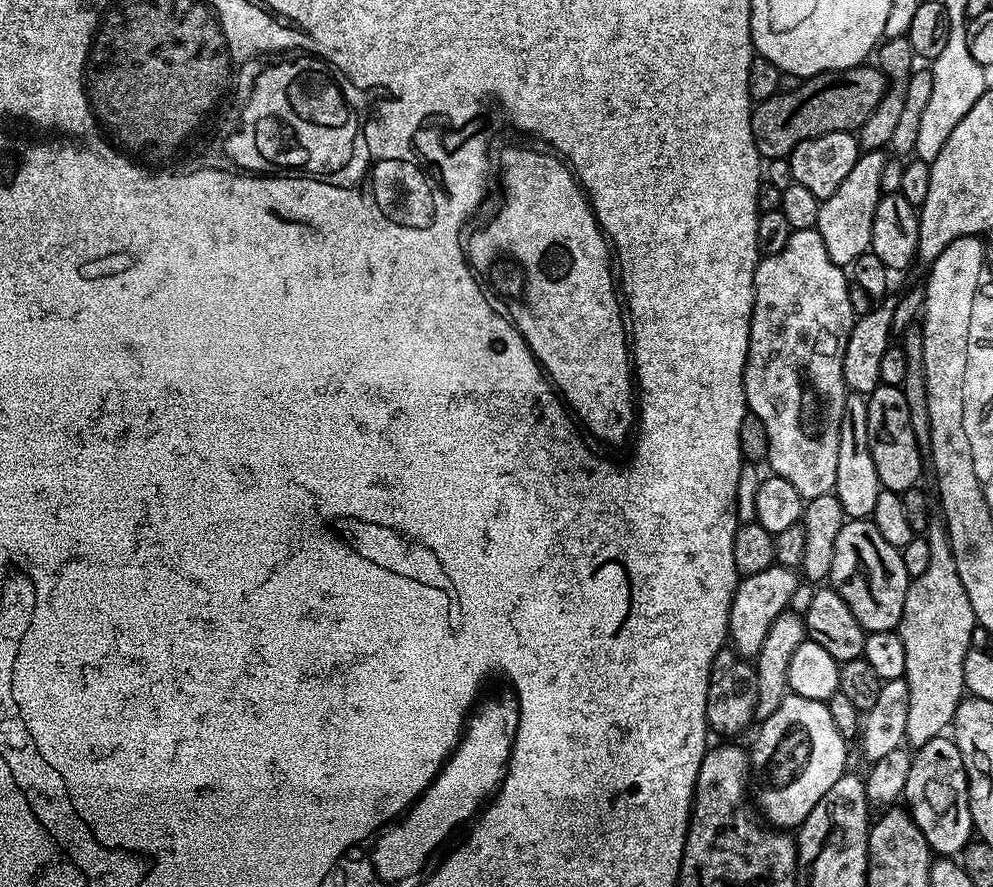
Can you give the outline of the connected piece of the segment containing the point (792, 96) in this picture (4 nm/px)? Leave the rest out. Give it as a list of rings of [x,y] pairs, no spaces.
[[[868,62],[857,68],[807,77],[798,90],[777,92],[775,96],[753,107],[752,133],[756,149],[765,161],[783,161],[792,153],[794,146],[810,138],[835,132],[855,133],[866,122],[866,118],[874,114],[874,106],[882,102],[887,88],[888,80],[884,73]]]

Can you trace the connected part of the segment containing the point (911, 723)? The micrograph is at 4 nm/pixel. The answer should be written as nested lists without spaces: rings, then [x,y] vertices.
[[[929,519],[926,539],[930,546],[930,563],[920,576],[909,583],[904,613],[898,629],[902,646],[906,646],[904,680],[910,690],[910,706],[906,710],[904,738],[907,747],[912,750],[926,746],[926,742],[930,742],[935,736],[945,735],[949,731],[954,710],[958,710],[960,701],[966,695],[962,668],[970,649],[971,631],[977,626],[976,615],[966,594],[966,586],[962,586],[962,578],[958,578],[958,566],[954,562],[954,545],[948,540],[948,529],[943,519]]]

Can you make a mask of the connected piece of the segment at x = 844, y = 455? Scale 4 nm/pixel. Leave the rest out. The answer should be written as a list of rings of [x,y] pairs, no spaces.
[[[849,391],[844,398],[843,414],[839,426],[838,461],[834,497],[840,502],[839,509],[849,519],[871,517],[878,494],[882,491],[875,469],[874,458],[869,450],[869,427],[866,421],[868,403],[865,395]]]

